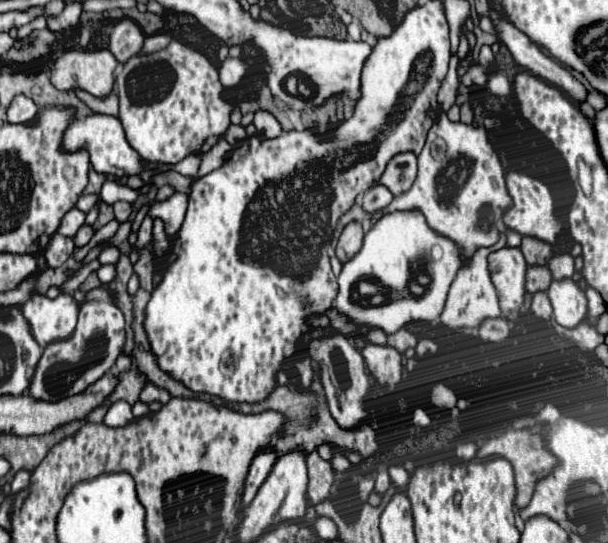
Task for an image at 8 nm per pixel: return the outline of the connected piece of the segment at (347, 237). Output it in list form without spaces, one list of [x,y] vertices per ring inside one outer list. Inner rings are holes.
[[[349,223],[345,229],[343,229],[343,233],[341,233],[341,237],[339,237],[339,243],[337,243],[337,247],[335,247],[335,253],[337,253],[337,259],[341,261],[341,263],[347,263],[359,249],[361,249],[361,245],[363,245],[363,229],[361,229],[361,225],[359,223]]]

